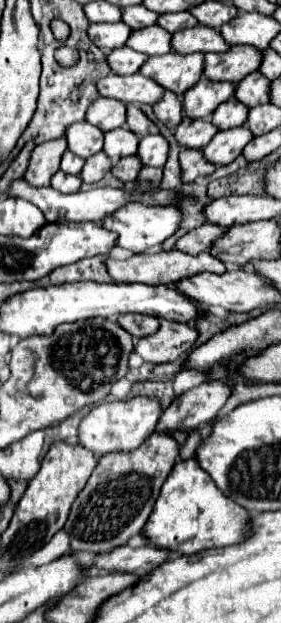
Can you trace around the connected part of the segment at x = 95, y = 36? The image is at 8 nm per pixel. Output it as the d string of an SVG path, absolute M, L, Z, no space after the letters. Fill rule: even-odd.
M124 22L116 24L90 24L88 26L88 38L98 46L98 48L122 48L130 36L130 28Z

